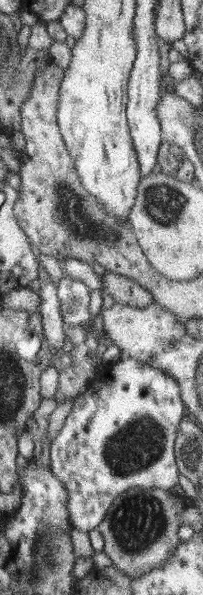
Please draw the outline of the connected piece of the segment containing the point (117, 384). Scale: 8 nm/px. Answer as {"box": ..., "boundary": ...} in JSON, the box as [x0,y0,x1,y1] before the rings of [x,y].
{"box":[49,354,185,532],"boundary":[[[128,354],[116,363],[102,367],[100,375],[92,380],[87,390],[74,398],[72,410],[50,447],[49,467],[67,489],[67,511],[73,528],[86,532],[96,529],[113,501],[129,489],[172,490],[180,474],[174,446],[185,407],[178,381],[159,368]]]}

